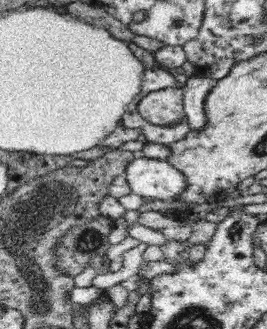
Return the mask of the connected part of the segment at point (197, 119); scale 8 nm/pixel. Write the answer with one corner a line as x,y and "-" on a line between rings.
188,72
188,79
183,87
183,108
190,129
202,129
206,116
204,109
205,97
215,84
202,75
202,72

